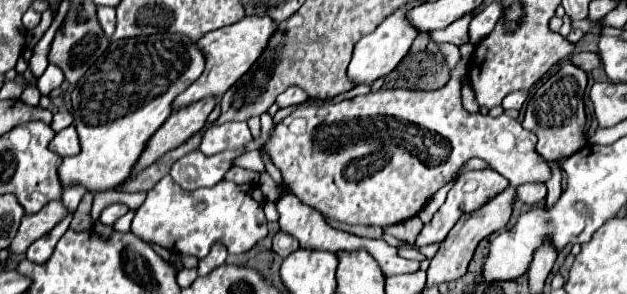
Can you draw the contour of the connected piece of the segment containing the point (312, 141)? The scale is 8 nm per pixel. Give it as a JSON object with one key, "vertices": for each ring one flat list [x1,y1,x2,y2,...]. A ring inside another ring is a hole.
{"vertices":[[467,57,453,69,451,79,437,91,377,91,345,99,333,105,301,107,275,125,273,137,265,143,275,167,283,175,283,185,291,189,303,203,319,209,325,217,349,225,377,225,389,227,417,215,431,195,453,179,457,169,471,157,485,159,499,171,511,187,523,183,547,183,551,167,535,151,537,139,525,131,517,119,507,115,489,117,481,113,467,113,461,107,459,85,467,75]]}

